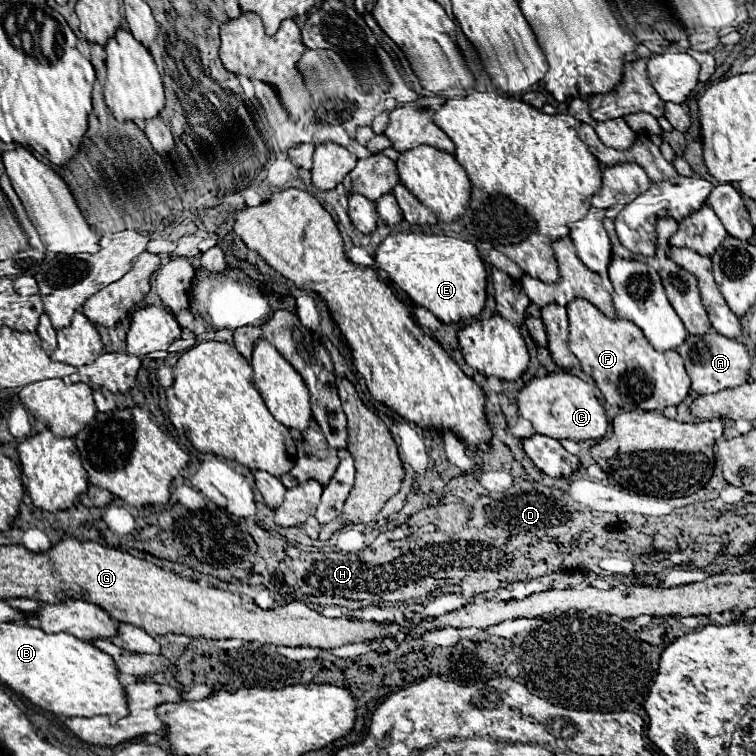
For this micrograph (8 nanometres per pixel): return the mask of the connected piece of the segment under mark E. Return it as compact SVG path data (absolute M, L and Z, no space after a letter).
M423 232L389 234L375 252L375 268L385 270L415 304L427 308L441 322L463 322L483 310L487 272L477 246L471 242Z

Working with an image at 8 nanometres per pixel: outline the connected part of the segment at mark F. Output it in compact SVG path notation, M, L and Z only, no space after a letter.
M583 298L567 304L567 316L569 348L579 358L583 372L597 382L609 404L623 408L623 402L629 400L641 410L663 410L683 402L689 392L689 376L675 350L657 352L639 326L623 318L611 320Z

